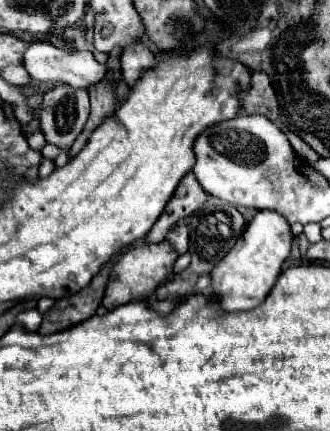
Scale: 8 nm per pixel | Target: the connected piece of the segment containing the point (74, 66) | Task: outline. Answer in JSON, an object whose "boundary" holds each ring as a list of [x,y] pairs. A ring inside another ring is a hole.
{"boundary":[[[30,42],[28,48],[24,50],[24,66],[30,74],[32,80],[44,82],[44,84],[70,84],[76,88],[88,88],[94,84],[94,80],[102,80],[106,76],[106,66],[98,64],[94,60],[94,54],[84,50],[84,52],[68,52],[62,48],[56,48],[50,42]]]}

